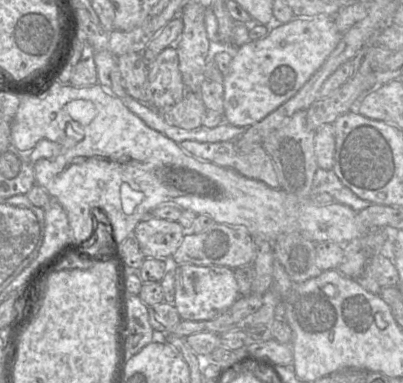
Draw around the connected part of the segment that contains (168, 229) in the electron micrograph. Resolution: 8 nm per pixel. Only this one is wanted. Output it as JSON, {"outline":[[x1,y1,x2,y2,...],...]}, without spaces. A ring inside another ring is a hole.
{"outline":[[147,216,133,231,145,258,168,260,180,246,184,229,178,222]]}

